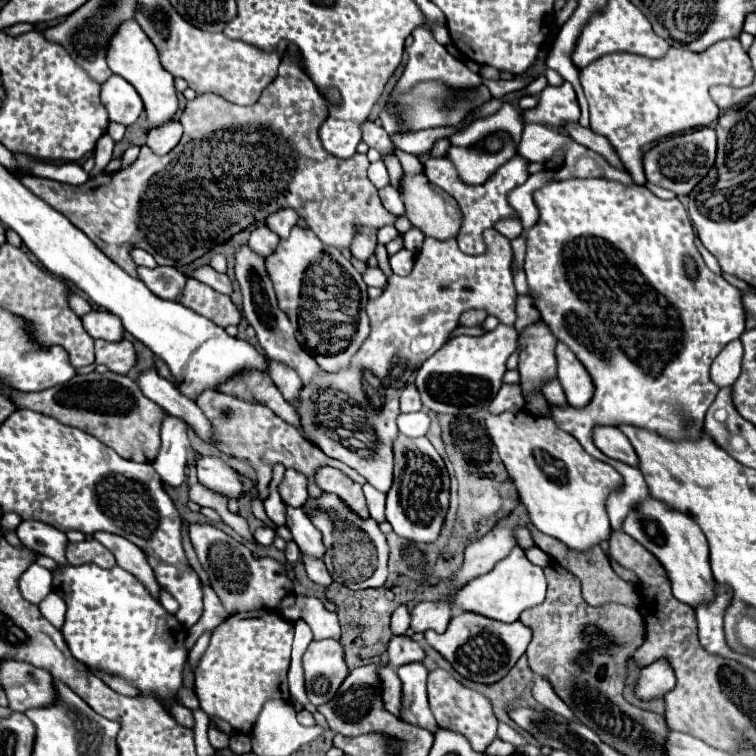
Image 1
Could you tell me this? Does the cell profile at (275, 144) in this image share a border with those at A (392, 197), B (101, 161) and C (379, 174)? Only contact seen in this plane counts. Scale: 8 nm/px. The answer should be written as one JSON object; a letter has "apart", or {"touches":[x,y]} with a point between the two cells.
{"A":{"touches":[384,205]},"B":{"touches":[96,174]},"C":{"touches":[369,178]}}

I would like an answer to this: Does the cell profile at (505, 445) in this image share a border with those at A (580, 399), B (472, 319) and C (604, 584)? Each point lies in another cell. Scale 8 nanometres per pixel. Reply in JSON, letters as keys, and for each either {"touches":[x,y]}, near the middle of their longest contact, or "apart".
{"A":"apart","B":"apart","C":{"touches":[560,541]}}

